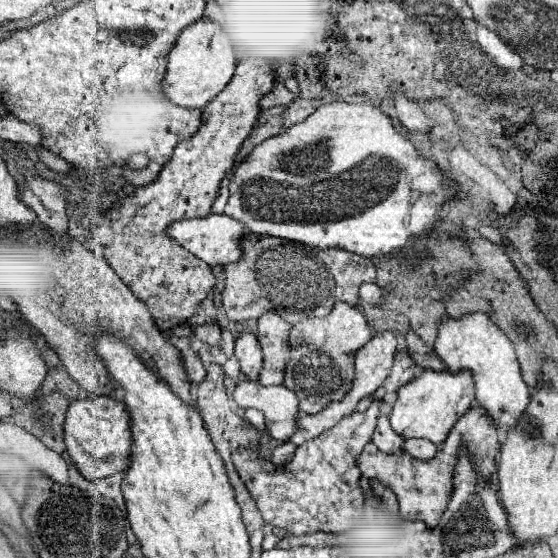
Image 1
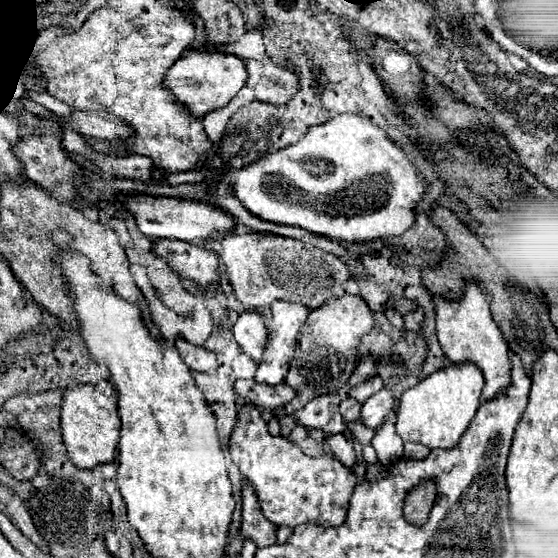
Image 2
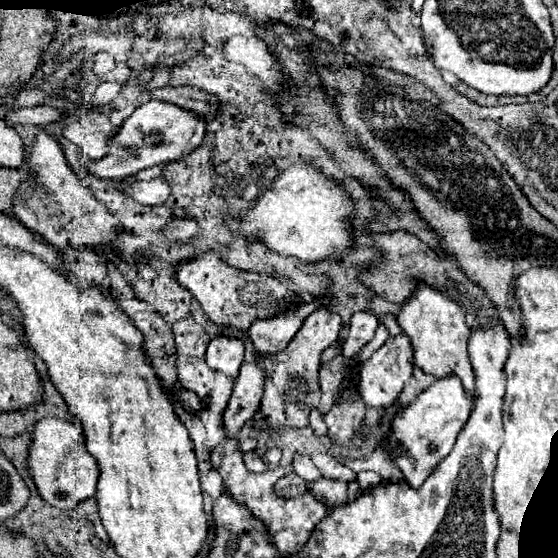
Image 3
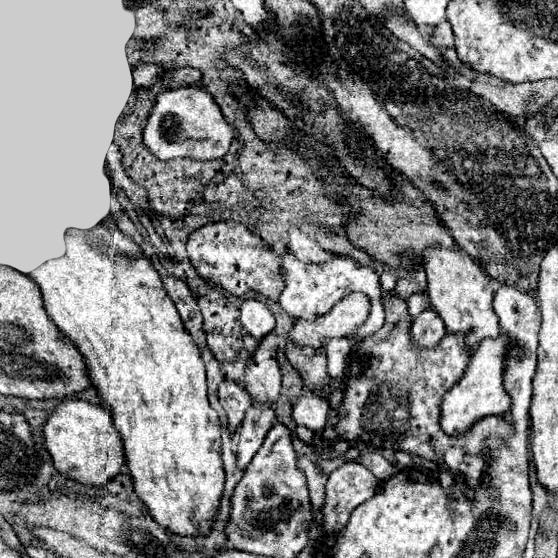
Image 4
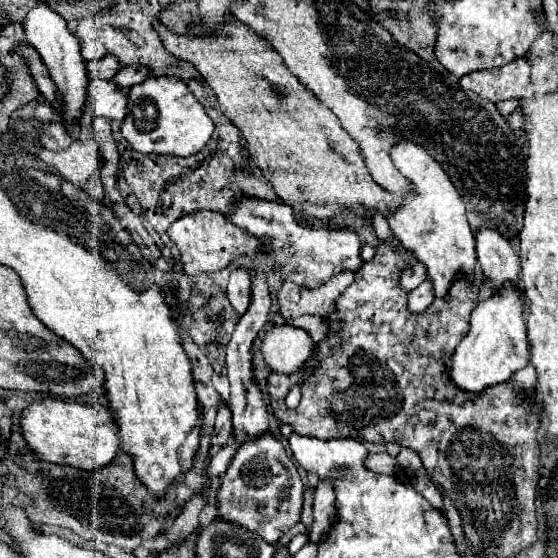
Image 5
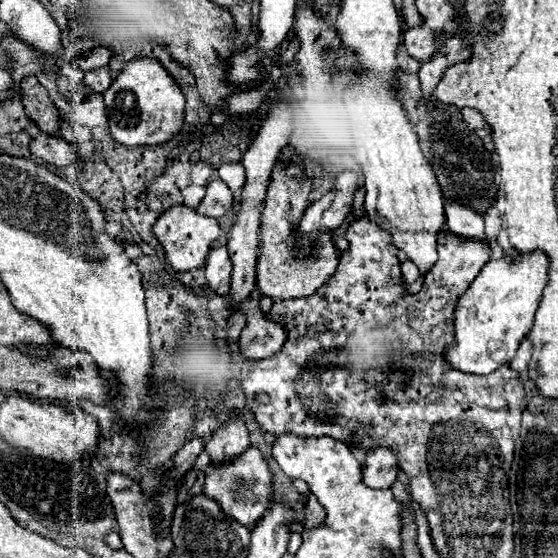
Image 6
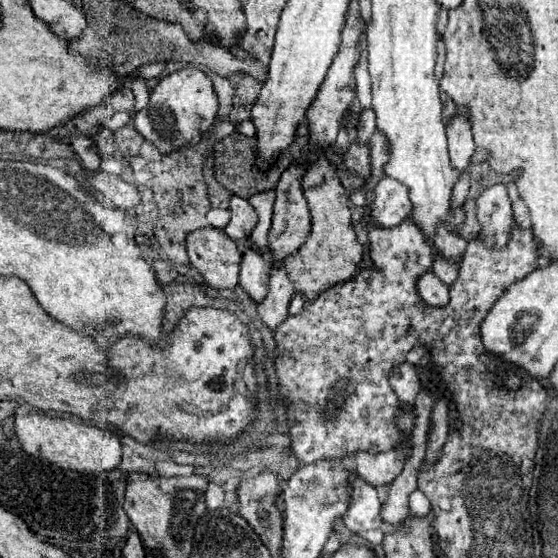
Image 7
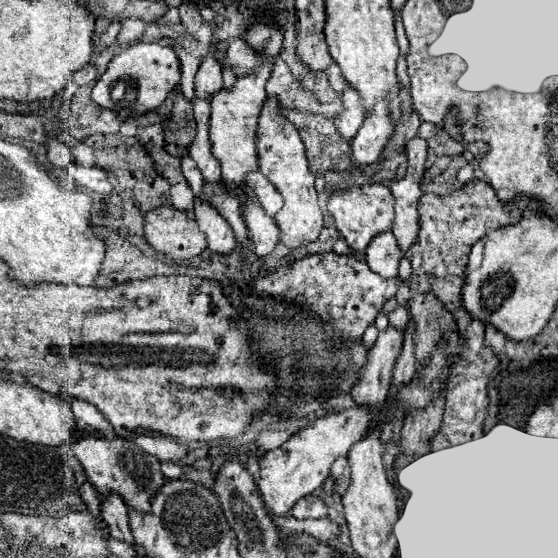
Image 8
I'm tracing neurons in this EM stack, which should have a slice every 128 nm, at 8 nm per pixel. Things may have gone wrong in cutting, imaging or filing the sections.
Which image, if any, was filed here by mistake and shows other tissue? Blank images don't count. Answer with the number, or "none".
none

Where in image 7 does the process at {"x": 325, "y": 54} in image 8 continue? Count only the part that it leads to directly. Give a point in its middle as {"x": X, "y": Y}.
{"x": 328, "y": 112}

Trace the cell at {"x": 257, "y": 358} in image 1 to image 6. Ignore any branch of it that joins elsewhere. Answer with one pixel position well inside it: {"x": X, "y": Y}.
{"x": 219, "y": 270}

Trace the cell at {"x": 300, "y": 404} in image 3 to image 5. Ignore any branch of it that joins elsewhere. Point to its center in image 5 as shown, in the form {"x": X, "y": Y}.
{"x": 295, "y": 302}

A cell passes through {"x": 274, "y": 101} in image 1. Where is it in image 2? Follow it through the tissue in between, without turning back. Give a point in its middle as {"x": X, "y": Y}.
{"x": 276, "y": 85}

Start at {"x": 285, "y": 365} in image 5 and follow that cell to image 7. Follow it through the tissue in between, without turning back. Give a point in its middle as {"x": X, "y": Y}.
{"x": 273, "y": 310}

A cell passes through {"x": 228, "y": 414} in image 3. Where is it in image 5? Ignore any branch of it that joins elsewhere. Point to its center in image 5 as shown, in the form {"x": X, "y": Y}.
{"x": 219, "y": 464}

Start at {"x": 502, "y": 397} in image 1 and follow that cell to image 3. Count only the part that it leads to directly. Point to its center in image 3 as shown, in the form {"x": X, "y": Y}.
{"x": 437, "y": 327}

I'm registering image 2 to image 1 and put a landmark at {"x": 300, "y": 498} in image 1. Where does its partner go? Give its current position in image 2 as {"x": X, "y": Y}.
{"x": 297, "y": 497}

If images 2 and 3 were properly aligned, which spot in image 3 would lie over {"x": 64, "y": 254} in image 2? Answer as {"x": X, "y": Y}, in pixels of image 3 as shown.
{"x": 38, "y": 294}

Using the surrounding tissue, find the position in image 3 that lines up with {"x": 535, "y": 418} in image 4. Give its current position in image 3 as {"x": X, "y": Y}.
{"x": 504, "y": 433}

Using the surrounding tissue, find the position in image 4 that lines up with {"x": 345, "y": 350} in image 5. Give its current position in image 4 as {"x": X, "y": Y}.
{"x": 359, "y": 365}

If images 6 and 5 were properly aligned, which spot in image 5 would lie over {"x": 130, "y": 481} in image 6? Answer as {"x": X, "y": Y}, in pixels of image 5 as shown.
{"x": 150, "y": 483}

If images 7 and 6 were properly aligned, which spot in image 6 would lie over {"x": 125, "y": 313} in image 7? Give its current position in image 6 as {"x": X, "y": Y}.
{"x": 95, "y": 294}

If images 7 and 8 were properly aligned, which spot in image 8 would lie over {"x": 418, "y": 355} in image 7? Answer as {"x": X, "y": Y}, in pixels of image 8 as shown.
{"x": 383, "y": 327}

